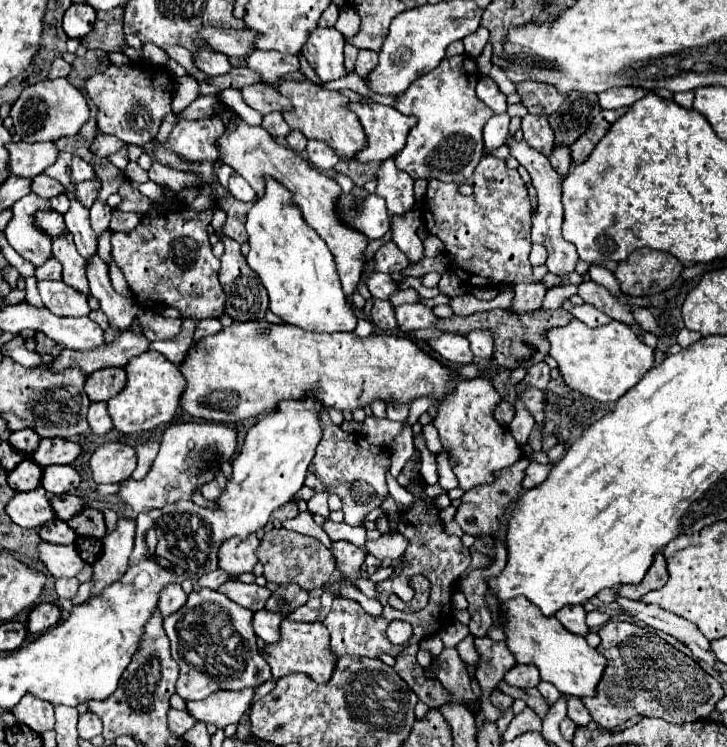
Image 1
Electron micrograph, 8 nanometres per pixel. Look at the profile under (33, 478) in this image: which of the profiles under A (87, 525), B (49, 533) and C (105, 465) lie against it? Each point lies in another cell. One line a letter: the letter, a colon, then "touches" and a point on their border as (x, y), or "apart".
A: apart
B: apart
C: apart

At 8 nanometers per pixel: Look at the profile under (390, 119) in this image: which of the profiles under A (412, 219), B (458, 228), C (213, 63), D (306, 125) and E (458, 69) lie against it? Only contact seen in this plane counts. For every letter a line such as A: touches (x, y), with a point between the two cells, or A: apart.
A: apart
B: apart
C: apart
D: touches (362, 128)
E: touches (409, 130)

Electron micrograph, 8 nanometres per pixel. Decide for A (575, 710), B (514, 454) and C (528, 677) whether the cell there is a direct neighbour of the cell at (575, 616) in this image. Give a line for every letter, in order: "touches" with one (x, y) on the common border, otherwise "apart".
A: apart
B: apart
C: apart

